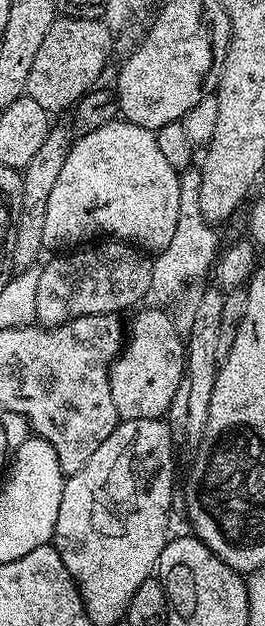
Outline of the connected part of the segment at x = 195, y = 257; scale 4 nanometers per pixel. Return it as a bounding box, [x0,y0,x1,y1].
[150,167,220,323]

